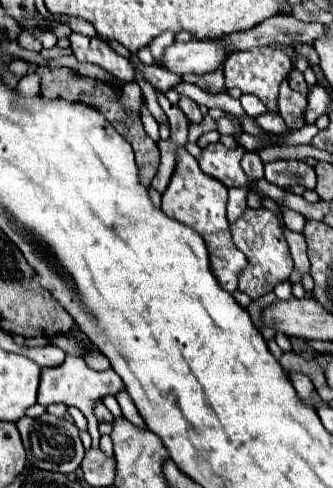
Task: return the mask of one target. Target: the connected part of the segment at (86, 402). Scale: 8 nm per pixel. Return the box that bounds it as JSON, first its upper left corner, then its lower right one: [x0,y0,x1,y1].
[37,357,125,448]

